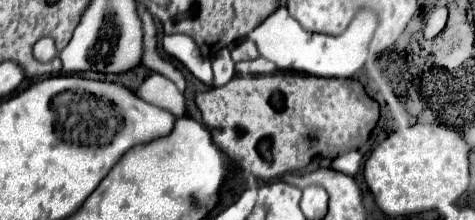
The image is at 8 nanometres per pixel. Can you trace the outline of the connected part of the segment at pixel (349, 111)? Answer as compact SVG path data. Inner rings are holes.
M272 73L272 75L246 75L246 77L240 77L236 75L230 83L222 85L222 87L212 87L210 91L204 91L204 93L198 93L194 97L200 113L202 113L202 123L208 127L210 135L212 135L212 141L232 159L238 163L238 167L242 169L242 173L246 177L252 177L252 179L260 179L260 181L268 181L268 179L280 179L282 175L286 173L294 173L294 171L300 171L304 169L314 157L328 157L328 159L334 159L350 149L358 149L366 143L368 139L368 133L374 129L374 125L378 123L378 117L380 117L380 107L378 103L366 95L364 87L356 81L356 79L324 79L324 77L312 77L312 75L300 75L300 73Z

